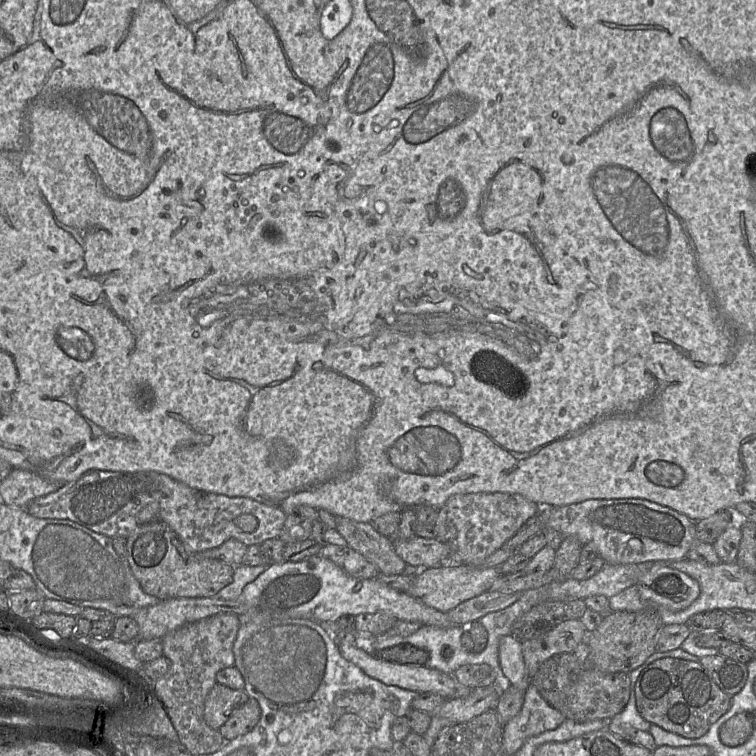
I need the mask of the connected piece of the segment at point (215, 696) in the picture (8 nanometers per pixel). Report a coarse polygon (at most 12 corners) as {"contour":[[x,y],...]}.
{"contour":[[216,682],[204,703],[213,729],[248,701],[244,690]]}

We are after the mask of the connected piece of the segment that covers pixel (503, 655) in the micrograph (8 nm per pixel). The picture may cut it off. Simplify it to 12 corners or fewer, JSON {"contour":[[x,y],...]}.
{"contour":[[499,641],[500,667],[508,683],[525,691],[527,675],[521,642]]}

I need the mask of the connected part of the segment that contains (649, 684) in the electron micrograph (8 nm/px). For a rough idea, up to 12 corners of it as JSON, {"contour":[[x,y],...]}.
{"contour":[[662,658],[634,694],[649,723],[700,738],[731,706],[699,662]]}

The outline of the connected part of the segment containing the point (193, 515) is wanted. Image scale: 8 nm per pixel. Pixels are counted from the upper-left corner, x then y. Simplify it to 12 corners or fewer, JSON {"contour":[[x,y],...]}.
{"contour":[[93,470],[26,511],[186,550],[260,545],[287,514],[153,472]]}

